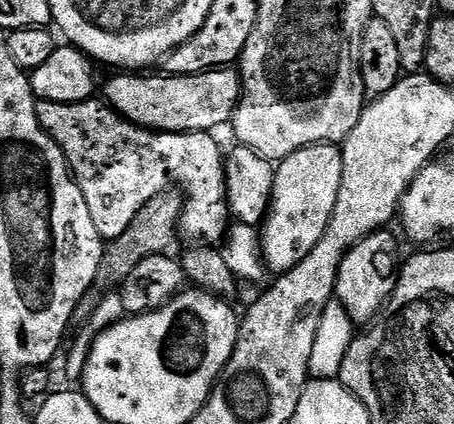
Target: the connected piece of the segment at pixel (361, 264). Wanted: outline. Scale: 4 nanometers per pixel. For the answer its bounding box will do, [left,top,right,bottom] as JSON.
[335,229,399,324]

